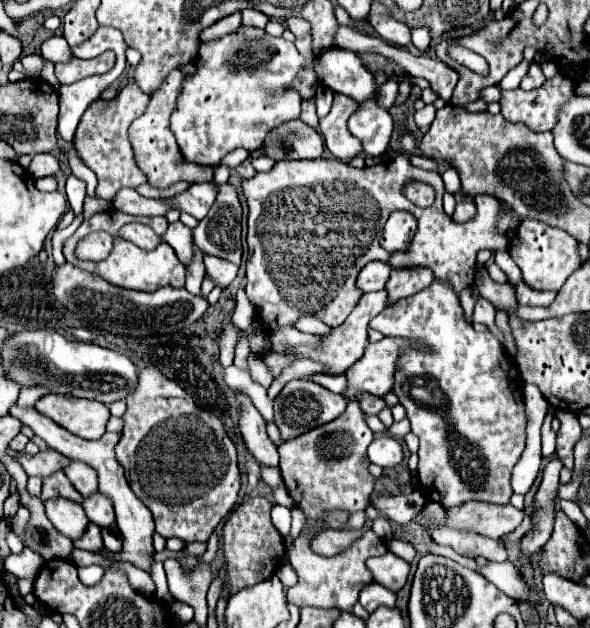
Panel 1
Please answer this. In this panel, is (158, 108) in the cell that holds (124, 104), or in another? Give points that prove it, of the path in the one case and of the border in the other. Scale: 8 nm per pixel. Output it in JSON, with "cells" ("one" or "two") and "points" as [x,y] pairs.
{"cells":"two","points":[[148,182],[147,176],[137,167],[132,145],[128,140],[128,128],[135,119],[145,114],[151,102],[150,93]]}

